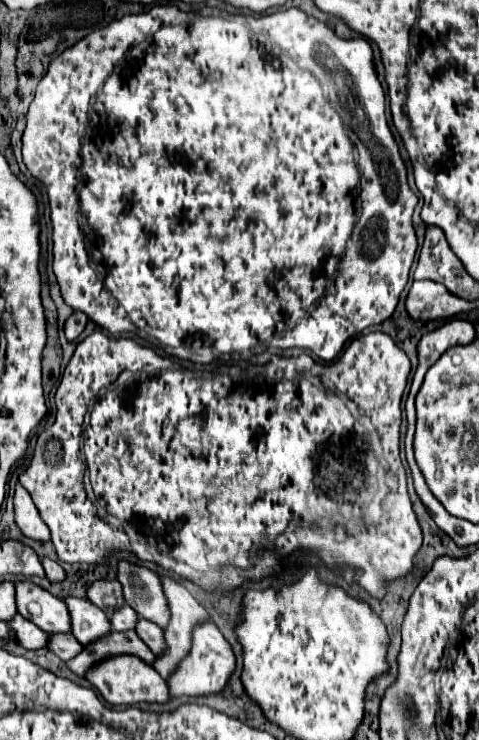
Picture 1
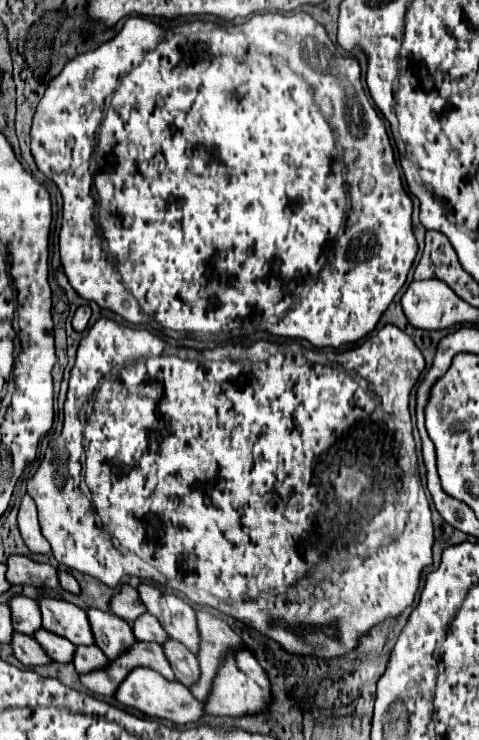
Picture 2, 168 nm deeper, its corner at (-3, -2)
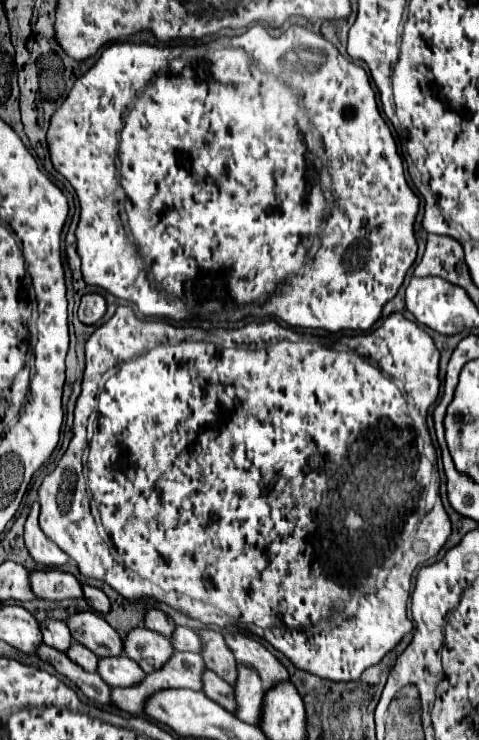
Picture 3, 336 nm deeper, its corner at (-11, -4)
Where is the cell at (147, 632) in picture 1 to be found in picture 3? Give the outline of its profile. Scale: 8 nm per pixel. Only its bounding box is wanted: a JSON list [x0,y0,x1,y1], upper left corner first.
[204,671,236,713]

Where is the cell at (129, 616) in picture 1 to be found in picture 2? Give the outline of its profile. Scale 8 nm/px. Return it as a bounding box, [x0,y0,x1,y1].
[132,613,168,643]

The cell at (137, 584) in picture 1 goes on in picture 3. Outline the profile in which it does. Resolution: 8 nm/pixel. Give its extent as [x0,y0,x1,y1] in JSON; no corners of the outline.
[196,629,236,683]

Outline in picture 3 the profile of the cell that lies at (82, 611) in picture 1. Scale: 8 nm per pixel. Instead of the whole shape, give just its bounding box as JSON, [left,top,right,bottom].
[124,627,174,673]

